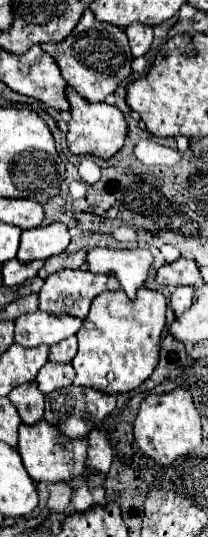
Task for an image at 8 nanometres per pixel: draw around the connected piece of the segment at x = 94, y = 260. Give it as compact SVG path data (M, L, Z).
M92 249L88 251L86 257L88 271L96 275L112 273L120 281L122 291L128 295L128 299L134 299L136 291L144 287L152 261L154 257L146 249L130 249L130 251Z

